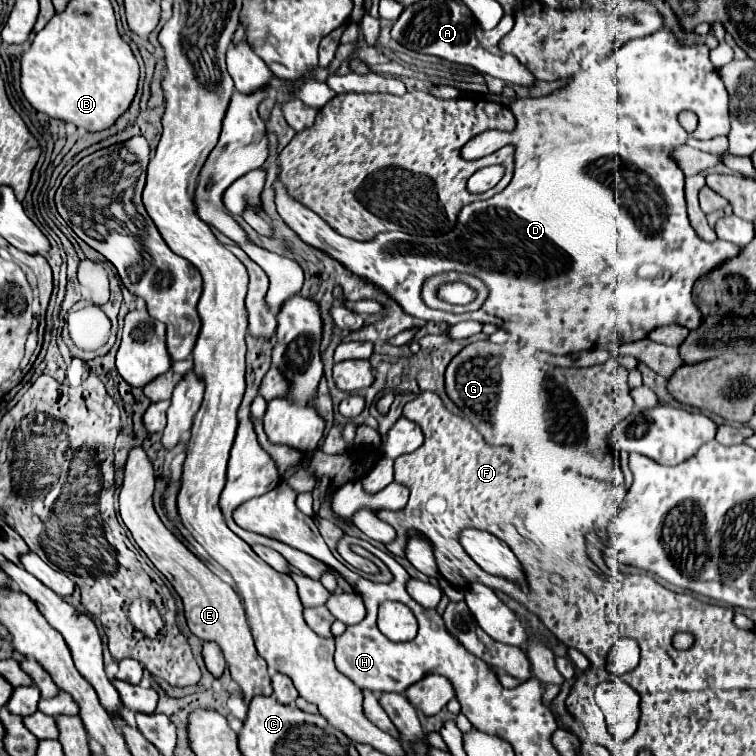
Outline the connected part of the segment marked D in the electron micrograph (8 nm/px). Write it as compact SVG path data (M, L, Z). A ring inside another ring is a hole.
M662 28L662 30L658 30L658 32L654 32L654 34L646 36L646 38L638 38L638 40L626 42L616 52L612 52L608 58L604 58L596 66L596 70L578 72L576 76L570 78L570 82L564 88L560 88L560 90L556 90L556 92L552 92L548 96L518 98L518 100L514 100L510 104L510 110L516 116L516 128L513 131L487 130L482 132L482 134L474 136L472 140L468 140L464 144L464 148L460 150L460 154L462 154L464 160L478 160L482 156L488 156L488 154L496 152L502 146L511 144L515 148L514 178L506 186L506 190L502 190L500 194L492 196L490 200L472 202L472 204L464 206L462 212L460 212L456 228L452 232L448 232L448 234L442 234L442 236L412 236L412 234L404 234L404 232L382 232L382 234L378 234L370 242L350 240L350 238L344 238L344 236L332 232L332 228L328 228L328 224L324 224L324 220L320 220L320 216L316 216L308 208L302 208L302 204L292 200L284 192L284 186L276 182L274 188L276 188L276 208L278 208L278 214L298 234L298 238L304 244L324 252L326 256L338 260L344 268L348 268L358 278L378 286L406 314L410 314L414 318L432 320L432 322L446 322L448 326L454 326L454 324L470 318L468 314L454 316L454 314L448 314L448 312L442 312L442 310L432 310L426 304L422 304L422 298L420 298L420 288L422 288L422 282L426 278L430 278L434 274L440 274L440 272L456 270L456 272L468 272L468 274L478 276L490 288L490 298L482 306L482 310L486 314L496 316L500 320L508 320L508 322L520 322L520 324L534 324L536 322L536 328L540 328L540 340L536 340L538 348L542 352L550 352L550 354L574 354L574 352L590 350L590 348L594 348L598 344L608 344L608 342L618 342L618 344L634 342L634 340L640 340L640 338L648 336L654 328L664 326L664 324L682 324L686 328L696 328L700 324L702 316L700 316L696 304L692 302L692 284L698 280L700 274L720 266L724 260L730 260L740 250L736 244L730 244L730 242L724 242L724 240L706 242L706 240L698 238L698 234L694 232L694 228L690 226L688 216L686 216L684 174L678 168L678 164L672 160L672 152L678 146L686 144L686 140L690 136L698 140L708 140L708 138L714 138L714 136L726 136L728 128L730 128L730 124L728 124L728 92L726 92L726 88L724 88L716 68L708 60L708 48L706 46L686 46L686 44L678 42L666 28ZM682 110L692 110L698 116L697 128L692 133L686 132L680 126L680 122L678 122L678 114ZM618 200L636 200L636 202L632 202L628 208L624 208L624 206L620 206Z

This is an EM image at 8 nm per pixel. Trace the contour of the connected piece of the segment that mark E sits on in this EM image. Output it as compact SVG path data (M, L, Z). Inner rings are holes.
M136 446L128 454L126 470L124 470L124 484L120 490L120 514L126 524L126 528L132 532L136 544L140 550L150 558L150 562L168 578L168 582L174 586L178 596L184 602L186 610L186 622L192 634L196 634L202 640L214 640L220 644L232 680L240 686L244 694L244 702L250 704L254 696L270 696L272 694L271 678L266 672L264 658L256 652L254 638L244 614L244 606L238 598L238 594L222 582L216 574L212 574L184 544L178 540L158 518L154 504L152 504L152 492L154 492L154 468L152 462L142 446Z

